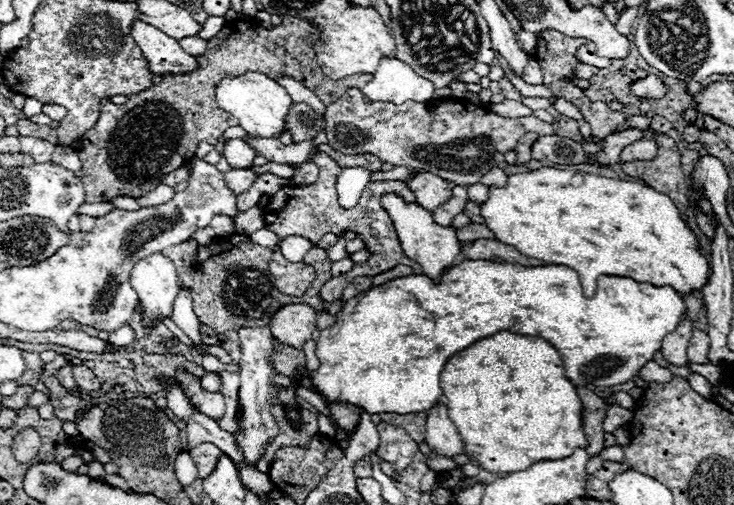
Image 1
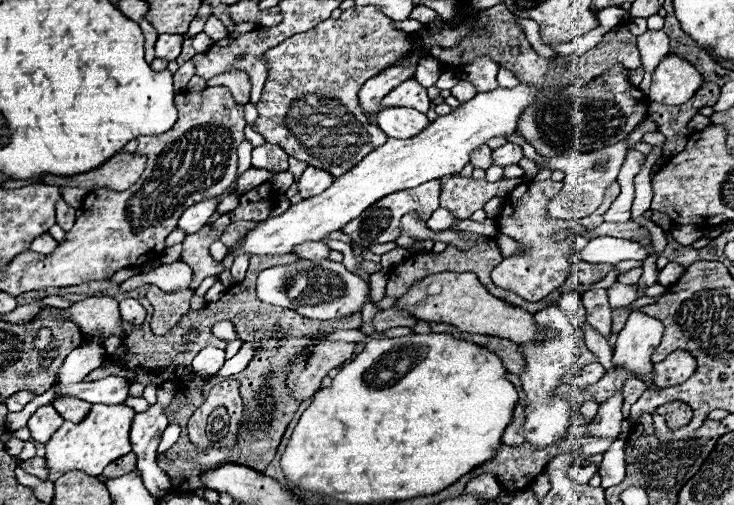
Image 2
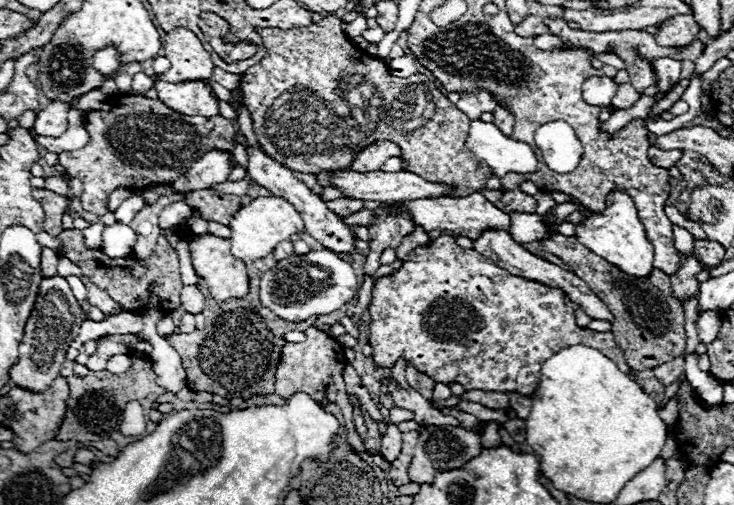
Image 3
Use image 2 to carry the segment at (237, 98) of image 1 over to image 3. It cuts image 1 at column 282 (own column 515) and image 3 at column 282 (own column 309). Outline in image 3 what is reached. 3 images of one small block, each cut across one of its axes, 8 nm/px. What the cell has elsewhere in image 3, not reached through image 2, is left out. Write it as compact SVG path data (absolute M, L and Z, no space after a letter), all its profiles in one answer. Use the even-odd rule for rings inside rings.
M268 196L268 198L254 198L250 204L242 206L230 220L228 228L230 228L232 256L238 256L238 260L242 262L252 262L272 254L278 242L288 240L292 234L304 230L304 222L298 210L288 200L278 196Z

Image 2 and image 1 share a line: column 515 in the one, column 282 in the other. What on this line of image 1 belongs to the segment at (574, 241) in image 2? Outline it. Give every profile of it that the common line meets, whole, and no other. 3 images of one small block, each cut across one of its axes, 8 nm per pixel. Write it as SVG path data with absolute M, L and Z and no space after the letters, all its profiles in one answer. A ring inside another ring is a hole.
M320 152L314 162L320 166L320 176L316 180L316 184L306 186L306 188L294 188L294 186L286 186L282 190L276 192L276 196L272 196L272 200L268 202L268 206L264 208L264 220L266 220L266 228L270 228L272 232L276 232L276 236L282 240L286 236L304 236L308 240L312 240L314 244L328 232L332 234L342 234L342 232L356 232L358 238L362 238L366 242L366 248L372 252L368 262L362 264L354 264L354 268L350 272L346 272L346 276L331 278L320 290L322 299L326 302L333 302L340 299L344 288L356 278L356 276L376 276L382 274L386 270L392 270L398 264L406 264L412 266L416 274L422 274L422 266L414 260L410 260L402 246L400 240L396 236L394 224L390 220L390 216L386 214L386 210L380 204L380 198L384 192L398 192L400 196L412 196L410 188L406 186L406 182L402 180L386 180L386 182L368 182L360 202L350 208L344 210L342 206L338 206L338 198L336 198L336 180L342 168L324 152ZM274 250L272 254L270 274L272 274L276 288L292 296L302 296L302 292L306 292L306 288L310 288L314 280L314 270L310 266L288 262L280 254L280 250Z

